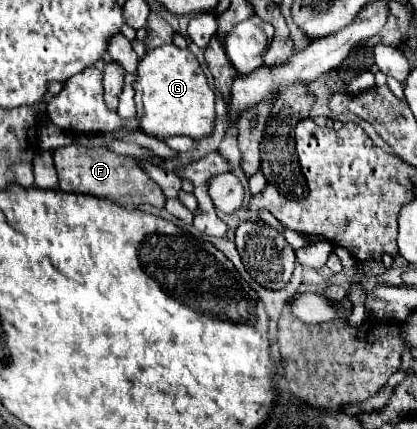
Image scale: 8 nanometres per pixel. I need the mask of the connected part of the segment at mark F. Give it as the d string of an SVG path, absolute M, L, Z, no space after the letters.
M78 145L60 147L54 151L54 167L58 171L58 183L62 191L78 191L78 193L90 193L96 197L108 197L122 205L134 203L134 205L152 205L156 209L164 207L164 193L130 157L118 155L110 149L96 147L86 149Z

